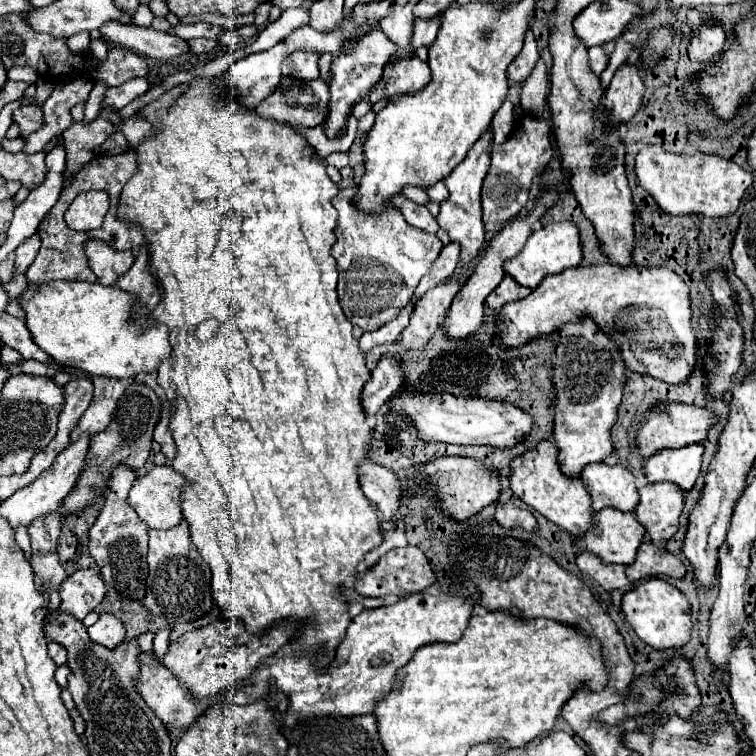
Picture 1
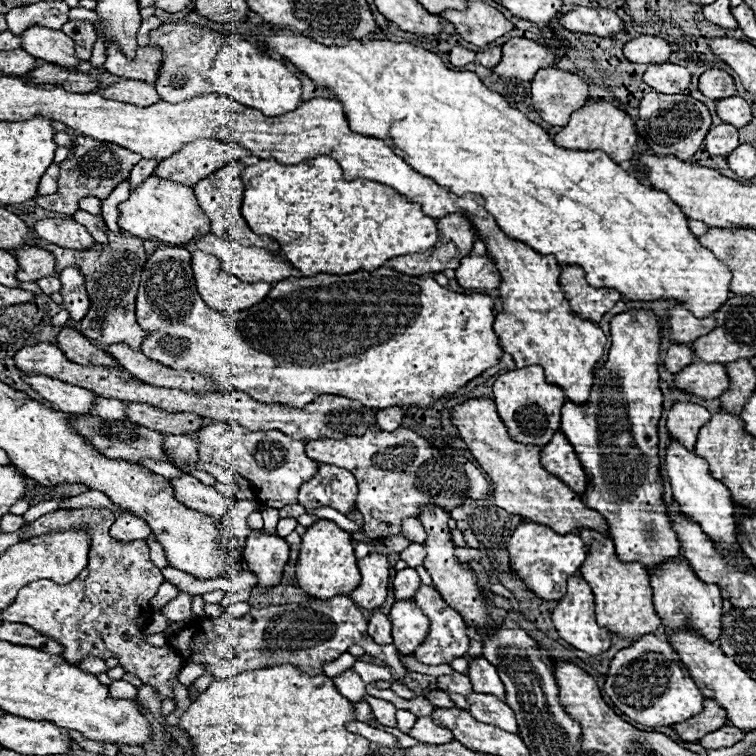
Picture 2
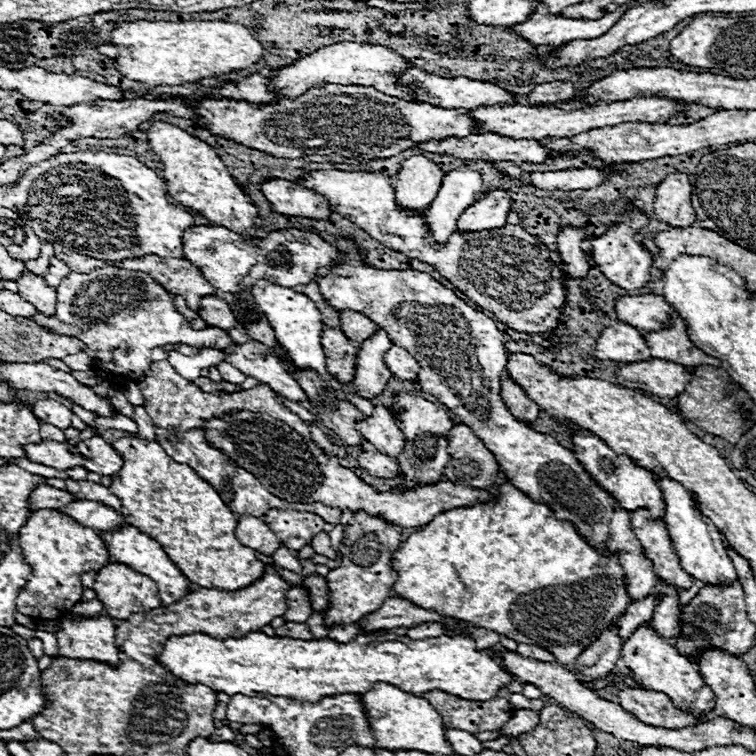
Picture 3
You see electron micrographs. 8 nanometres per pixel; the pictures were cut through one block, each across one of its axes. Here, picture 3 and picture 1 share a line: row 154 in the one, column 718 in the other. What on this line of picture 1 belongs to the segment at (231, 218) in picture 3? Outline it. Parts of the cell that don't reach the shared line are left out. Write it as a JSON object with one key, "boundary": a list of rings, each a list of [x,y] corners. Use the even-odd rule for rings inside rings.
{"boundary":[[[644,146],[636,156],[636,174],[640,186],[658,202],[658,206],[672,216],[702,214],[708,218],[724,218],[738,210],[740,200],[752,184],[752,174],[738,164],[710,156],[694,154],[682,156],[662,150],[660,146]]]}

